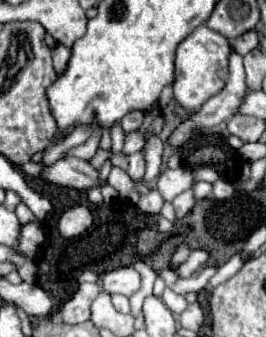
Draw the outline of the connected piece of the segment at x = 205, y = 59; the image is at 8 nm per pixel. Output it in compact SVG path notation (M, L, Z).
M200 24L176 50L176 80L174 80L174 100L190 114L198 112L202 104L216 96L228 78L228 54L230 42L216 30Z

